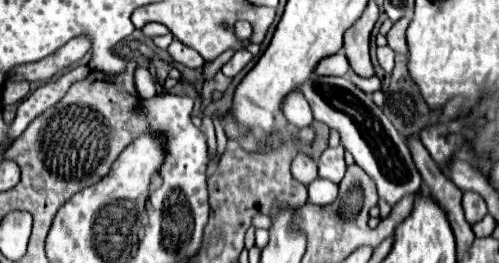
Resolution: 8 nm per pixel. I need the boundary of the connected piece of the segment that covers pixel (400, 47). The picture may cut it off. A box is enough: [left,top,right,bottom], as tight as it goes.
[386,18,410,54]

